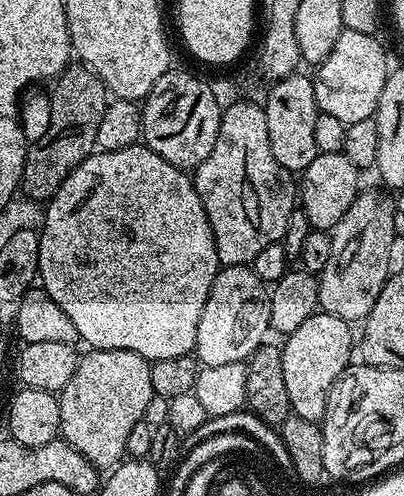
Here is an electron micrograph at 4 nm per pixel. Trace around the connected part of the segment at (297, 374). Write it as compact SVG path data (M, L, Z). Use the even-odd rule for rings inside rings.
M318 312L303 320L303 324L299 324L299 328L284 339L285 347L281 350L279 361L287 384L289 408L292 413L303 416L303 420L320 423L324 419L329 392L349 369L349 357L355 354L355 334L353 338L349 330L352 330L350 323L339 320L339 316Z

